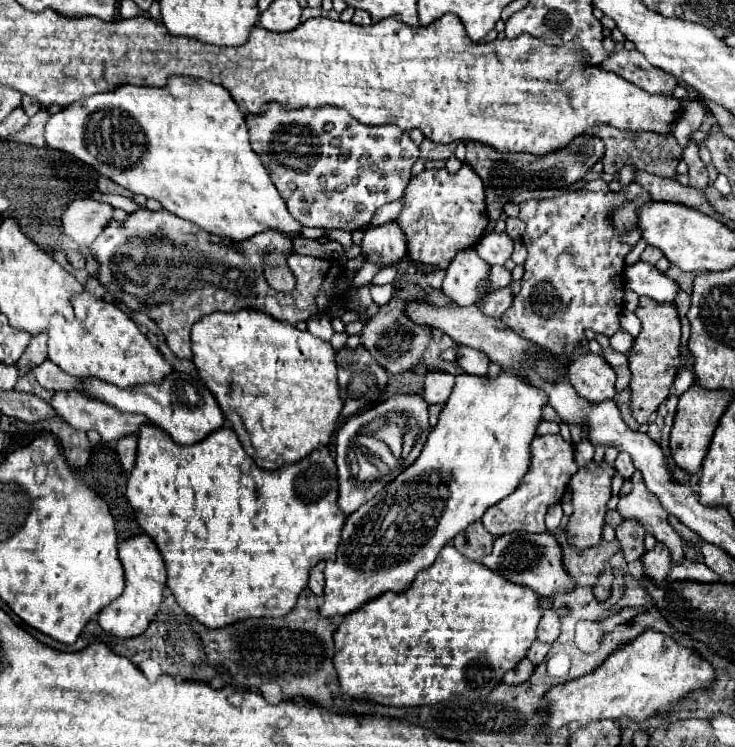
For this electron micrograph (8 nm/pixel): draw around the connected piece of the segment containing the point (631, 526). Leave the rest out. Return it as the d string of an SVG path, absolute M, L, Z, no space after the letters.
M622 521L616 527L616 539L622 543L622 553L628 563L640 559L646 553L644 535L646 529L638 521Z

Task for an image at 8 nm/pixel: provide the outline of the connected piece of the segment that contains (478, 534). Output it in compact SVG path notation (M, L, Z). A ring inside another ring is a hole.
M480 521L472 523L466 531L456 535L456 539L452 541L452 545L472 561L480 561L484 555L488 555L492 551L492 543L494 537L482 527Z

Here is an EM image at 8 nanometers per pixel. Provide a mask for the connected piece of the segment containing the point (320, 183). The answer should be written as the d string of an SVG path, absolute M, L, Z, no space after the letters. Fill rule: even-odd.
M272 103L264 115L246 117L252 149L260 155L264 167L280 197L286 201L288 211L304 227L320 229L342 229L356 231L370 223L374 211L386 203L398 201L410 181L410 169L420 157L418 145L410 139L408 131L396 125L364 125L358 123L350 113L338 107L320 109L300 109L286 111L278 103Z

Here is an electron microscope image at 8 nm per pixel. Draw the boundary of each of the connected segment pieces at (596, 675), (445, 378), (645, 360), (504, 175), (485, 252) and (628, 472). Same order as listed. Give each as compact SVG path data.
M646 629L632 643L614 651L594 673L552 687L546 693L548 731L556 731L568 723L584 727L602 719L620 725L628 725L630 721L642 723L658 711L666 713L666 707L696 689L706 689L712 681L714 671L708 661L690 651L690 647L682 647L654 629Z
M428 371L426 381L424 381L424 399L434 405L434 403L446 403L454 387L454 375L444 373L444 371Z
M640 297L636 315L642 321L642 331L634 339L632 349L628 351L632 371L630 409L638 423L648 423L648 419L656 413L658 405L668 399L670 387L678 371L684 367L680 357L680 317L674 303L654 303L646 297Z
M592 135L576 137L568 147L544 157L536 157L530 153L500 153L482 143L466 143L466 149L466 163L478 173L478 177L484 183L486 209L492 221L498 221L502 207L510 203L522 189L564 189L580 181L586 175L586 171L604 155L602 139Z
M488 233L480 239L476 245L476 253L488 263L488 265L504 265L506 259L510 259L514 249L514 241L506 233Z
M620 453L618 457L616 457L616 471L624 477L624 479L630 479L632 475L634 475L634 463L632 463L632 459L630 459L630 455L626 455L626 453Z

